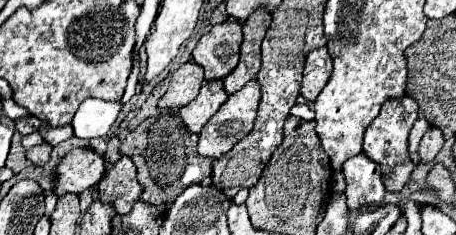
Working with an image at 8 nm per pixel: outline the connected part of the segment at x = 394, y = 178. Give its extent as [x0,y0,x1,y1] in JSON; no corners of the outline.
[363,97,417,191]

